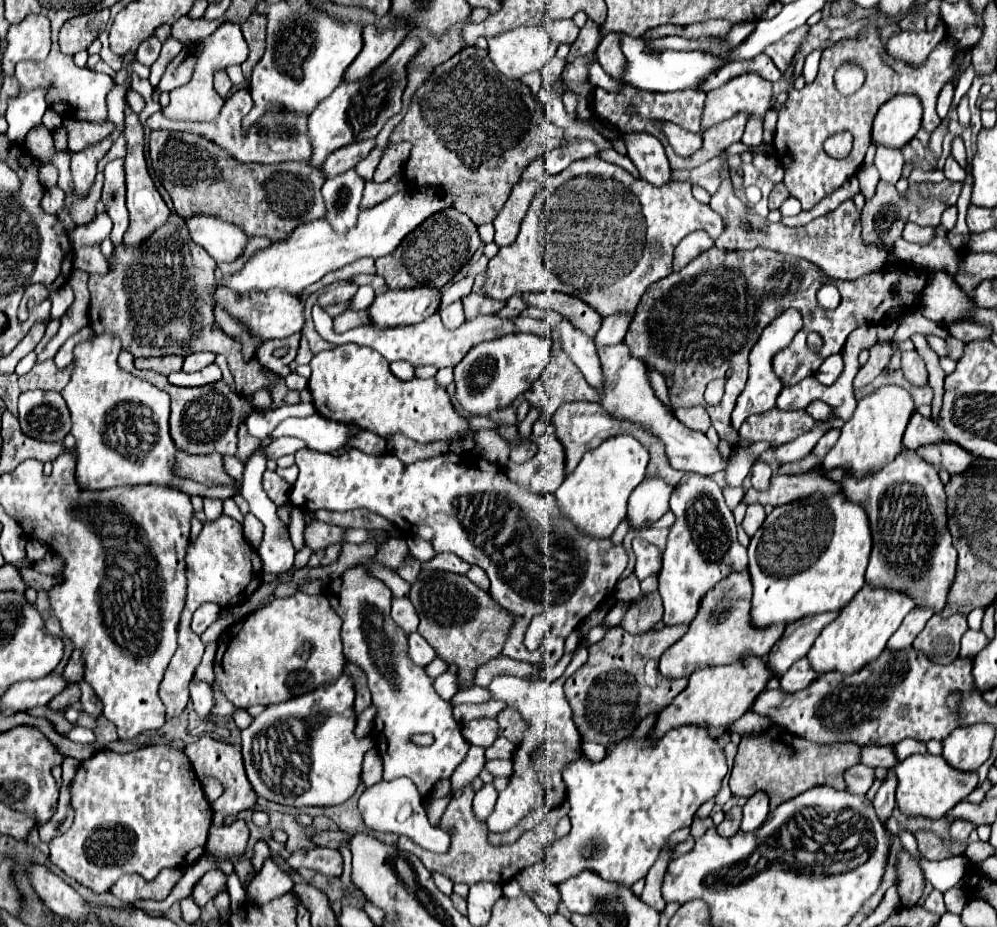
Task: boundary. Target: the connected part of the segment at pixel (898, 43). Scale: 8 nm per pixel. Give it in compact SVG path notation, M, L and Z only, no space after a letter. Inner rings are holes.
M939 23L935 31L901 31L887 41L887 53L907 65L923 65L931 51L945 39L945 25Z

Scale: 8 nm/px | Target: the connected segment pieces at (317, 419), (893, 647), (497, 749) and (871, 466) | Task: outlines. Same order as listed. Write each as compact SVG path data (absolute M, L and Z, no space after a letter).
M315 413L305 419L285 419L273 431L273 435L269 435L269 439L281 437L281 435L305 439L307 447L331 453L331 451L345 449L357 433L353 433L351 425L335 423L335 421L329 421L329 419Z
M913 609L901 623L901 627L891 635L887 649L889 651L901 651L913 645L915 637L919 635L919 631L925 627L925 623L931 619L933 611L929 609Z
M497 737L495 743L487 747L485 757L487 759L511 759L513 751L515 751L515 745L511 741L507 741L505 737Z
M885 385L875 393L863 397L857 403L853 417L841 427L841 437L825 456L822 471L828 473L843 465L849 465L849 475L855 475L855 477L863 477L879 471L881 467L891 463L895 455L901 451L903 433L913 411L915 411L915 405L911 395L897 385Z

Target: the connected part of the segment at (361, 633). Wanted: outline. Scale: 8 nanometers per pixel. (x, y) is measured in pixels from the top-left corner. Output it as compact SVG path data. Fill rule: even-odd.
M353 567L343 571L341 577L335 577L329 585L327 585L327 599L331 601L331 607L337 611L337 615L343 619L343 629L341 629L341 639L343 639L343 653L347 657L347 661L351 661L353 665L357 665L369 679L369 689L373 695L373 705L377 709L375 715L375 745L383 757L385 763L385 773L383 779L395 779L395 777L409 777L413 779L413 783L417 785L419 793L423 797L427 797L435 785L435 781L439 779L449 779L451 773L455 771L455 767L465 761L467 751L469 751L469 743L465 741L463 733L461 733L461 725L453 719L451 715L451 705L447 701L443 701L435 691L433 691L433 679L417 665L411 663L409 655L407 655L407 635L403 635L403 645L401 645L401 637L399 637L399 627L395 625L395 621L391 619L389 611L391 611L391 599L393 593L391 589L377 577L373 577L365 567ZM415 733L433 733L435 735L435 743L431 747L423 747L423 745L415 745L411 741L411 737Z

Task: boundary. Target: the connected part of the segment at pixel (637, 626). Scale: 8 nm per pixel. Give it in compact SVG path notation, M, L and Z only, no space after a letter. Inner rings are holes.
M655 591L645 595L637 605L629 607L627 615L621 621L621 627L631 635L641 635L651 631L653 625L661 621L661 617L663 617L663 603L661 595Z

